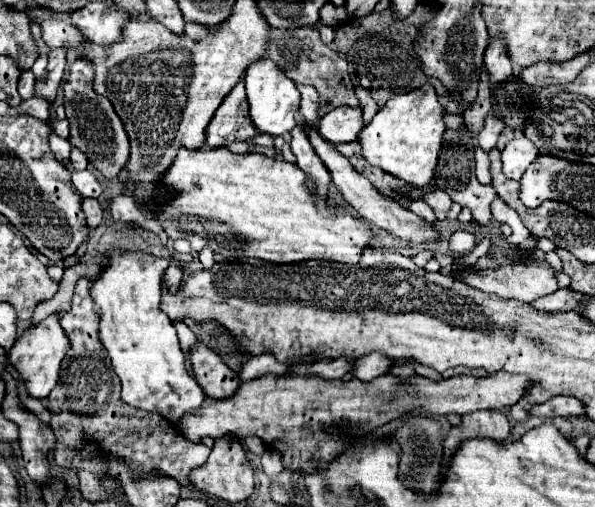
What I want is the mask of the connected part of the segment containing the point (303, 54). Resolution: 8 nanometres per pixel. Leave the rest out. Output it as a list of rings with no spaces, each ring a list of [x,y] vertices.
[[[272,29],[266,57],[276,61],[278,67],[296,83],[316,87],[320,95],[320,117],[326,113],[326,109],[336,109],[342,105],[360,107],[360,101],[354,95],[354,87],[348,81],[336,77],[348,75],[346,59],[342,59],[338,51],[320,39],[318,29]]]

